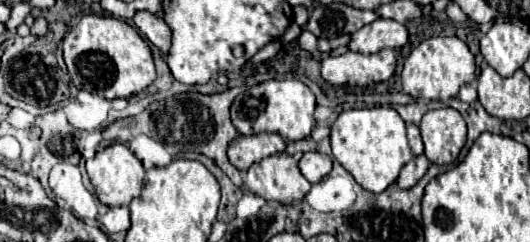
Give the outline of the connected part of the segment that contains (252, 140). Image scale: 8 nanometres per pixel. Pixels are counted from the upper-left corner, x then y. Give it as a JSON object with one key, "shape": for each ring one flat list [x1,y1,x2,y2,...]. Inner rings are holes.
{"shape":[[256,133,256,135,240,135,232,145,228,145,228,159,240,171,246,171,252,163,262,161,274,153,286,149,286,141,276,133]]}

